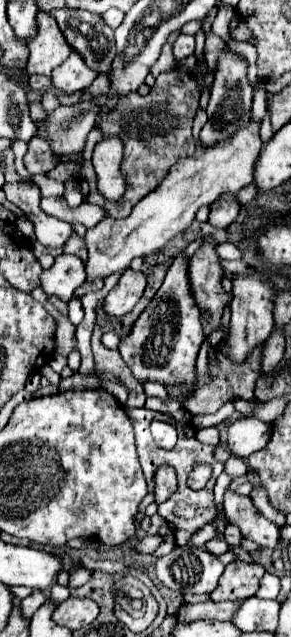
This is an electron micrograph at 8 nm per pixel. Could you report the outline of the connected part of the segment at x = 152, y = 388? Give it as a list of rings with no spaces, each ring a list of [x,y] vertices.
[[[147,381],[143,387],[147,396],[162,398],[162,400],[168,400],[170,398],[165,387],[158,382]]]

